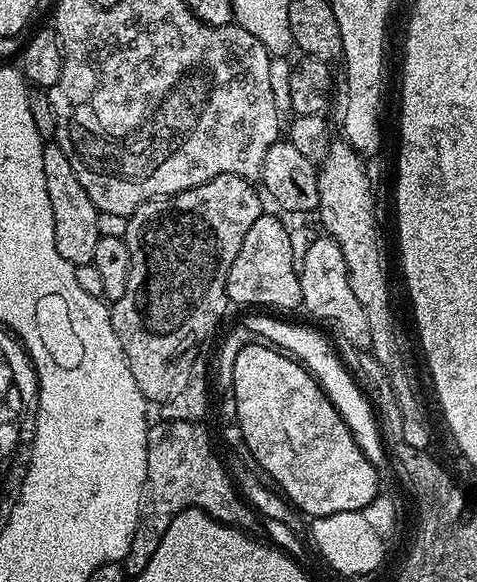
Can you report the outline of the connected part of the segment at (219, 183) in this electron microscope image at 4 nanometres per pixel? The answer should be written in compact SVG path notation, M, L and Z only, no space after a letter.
M219 174L219 178L211 178L191 190L183 190L174 196L163 196L156 200L149 200L138 206L132 216L128 217L126 234L123 238L127 242L127 250L131 250L131 274L127 274L127 290L123 290L123 298L112 301L111 315L113 329L123 346L123 354L131 366L131 374L135 374L135 382L139 382L139 390L145 395L146 401L164 402L167 398L179 394L179 390L183 390L183 386L187 386L187 378L195 370L196 364L193 363L197 360L197 351L200 350L201 343L216 330L217 323L220 322L221 315L225 312L225 307L230 307L231 301L225 291L227 290L227 274L231 270L231 262L235 262L235 254L239 254L239 246L243 246L243 238L247 238L247 230L251 230L255 218L259 218L263 214L262 193L253 187L254 185L244 176Z

